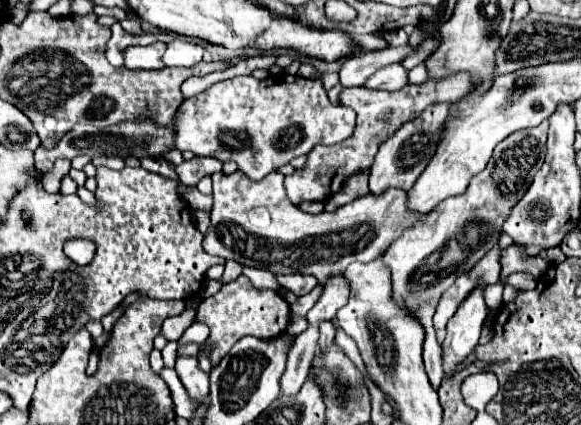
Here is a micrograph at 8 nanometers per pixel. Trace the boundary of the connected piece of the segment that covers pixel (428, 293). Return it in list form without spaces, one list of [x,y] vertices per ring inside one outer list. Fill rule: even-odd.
[[[541,123],[535,129],[525,129],[525,131],[517,131],[513,135],[509,135],[507,139],[503,139],[499,143],[499,147],[495,149],[491,161],[487,163],[487,167],[477,173],[467,191],[463,195],[457,197],[449,197],[445,201],[441,201],[433,211],[429,211],[421,221],[413,223],[409,229],[405,229],[405,233],[385,251],[383,261],[391,267],[393,271],[393,281],[397,281],[395,289],[395,299],[397,303],[407,305],[409,309],[413,309],[419,317],[419,321],[423,323],[427,337],[425,337],[425,345],[423,345],[423,359],[425,359],[425,367],[427,367],[427,375],[431,377],[433,389],[439,389],[441,381],[443,381],[443,367],[441,367],[441,345],[435,339],[435,329],[431,323],[437,299],[441,297],[441,293],[461,275],[463,267],[465,271],[469,271],[487,251],[491,251],[493,247],[499,245],[499,237],[503,233],[503,223],[509,217],[509,211],[521,201],[521,195],[525,195],[525,191],[529,189],[529,183],[533,181],[533,169],[539,169],[541,163],[545,161],[545,151],[547,151],[547,123]],[[497,161],[501,161],[501,175],[497,177]]]

